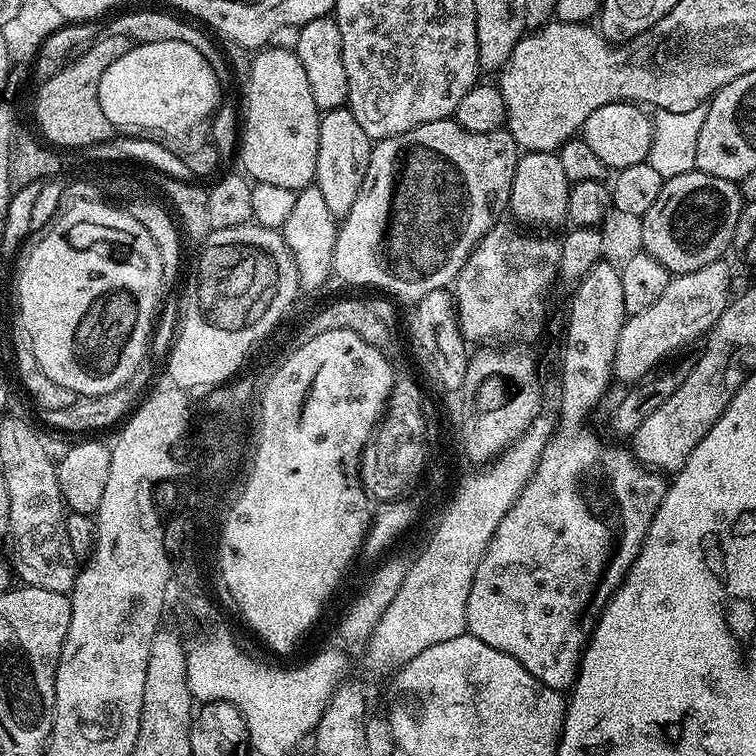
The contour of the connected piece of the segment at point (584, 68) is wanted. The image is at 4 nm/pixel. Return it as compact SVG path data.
M549 22L531 34L521 36L510 58L499 69L499 76L498 87L508 115L506 130L516 145L524 152L556 152L583 129L586 118L590 118L598 106L612 104L612 96L620 88L624 74L622 68L618 68L612 46L605 42L595 27Z

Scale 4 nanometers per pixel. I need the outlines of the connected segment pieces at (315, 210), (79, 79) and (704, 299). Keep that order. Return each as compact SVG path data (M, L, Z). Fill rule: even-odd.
M314 186L299 189L296 192L294 210L290 213L290 218L286 218L282 235L292 255L292 261L300 279L300 287L305 293L318 291L327 282L328 275L330 277L333 275L332 259L337 231L338 218L330 214L326 201L322 198L322 190Z
M104 34L88 45L66 65L54 78L43 81L34 101L34 107L40 112L44 133L49 145L60 148L89 148L105 144L117 135L116 125L102 114L102 106L98 102L98 82L102 74L119 56L126 54L134 47L130 38L122 38L115 34Z
M721 258L702 266L702 270L673 275L666 290L658 294L658 299L651 306L646 306L646 310L641 312L633 312L625 319L612 359L612 370L617 381L621 380L624 386L635 383L651 368L671 357L671 352L678 351L691 340L699 341L712 331L733 295L732 272L726 261Z

